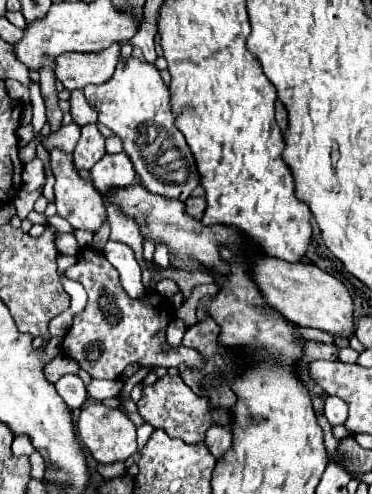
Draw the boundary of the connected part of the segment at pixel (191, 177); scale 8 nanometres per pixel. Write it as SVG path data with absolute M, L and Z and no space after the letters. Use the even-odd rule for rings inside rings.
M133 56L127 62L119 58L117 70L109 82L85 86L83 92L89 106L99 114L99 122L123 140L123 148L131 158L141 184L153 194L187 200L201 184L201 174L197 172L197 164L185 136L175 126L177 114L171 108L171 90L159 70L153 64L139 62ZM143 132L151 136L151 152L141 152Z

